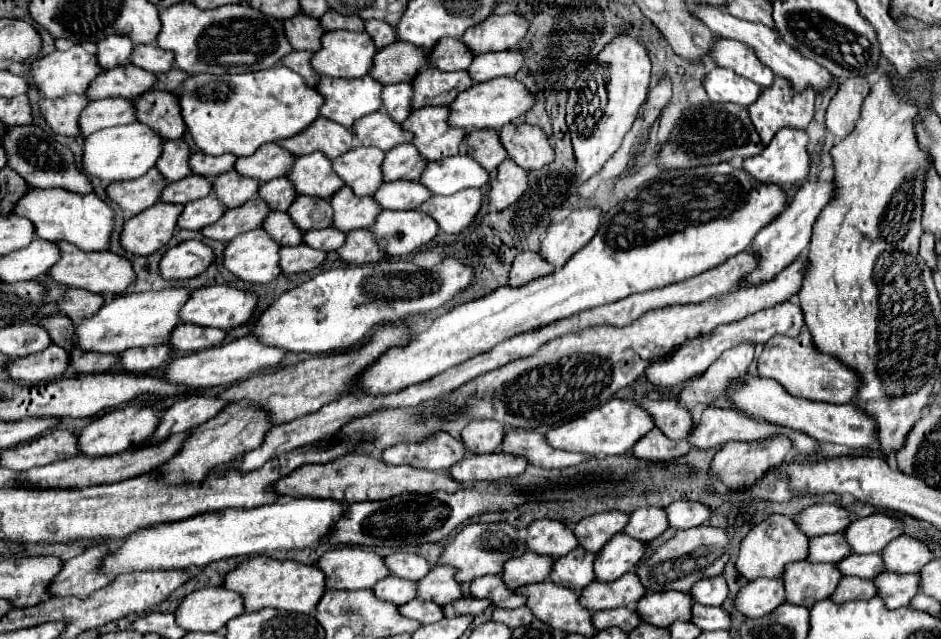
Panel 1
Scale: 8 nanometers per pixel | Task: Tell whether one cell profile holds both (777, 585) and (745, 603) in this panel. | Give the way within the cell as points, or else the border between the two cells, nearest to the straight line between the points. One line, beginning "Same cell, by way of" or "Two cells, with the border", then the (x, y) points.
Same cell, by way of (756, 597)

